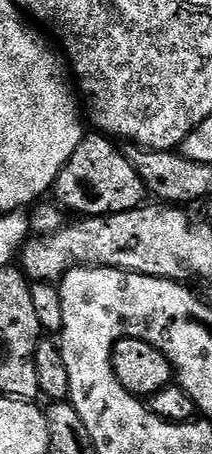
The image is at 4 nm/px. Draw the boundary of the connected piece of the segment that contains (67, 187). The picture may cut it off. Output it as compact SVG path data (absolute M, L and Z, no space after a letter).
M88 132L85 133L83 139L80 140L78 147L71 155L71 158L68 159L66 166L58 174L58 178L55 180L52 187L52 195L54 194L55 203L60 206L60 208L68 211L69 213L74 212L78 214L77 216L89 217L89 216L109 216L112 213L125 213L126 210L136 209L141 207L145 200L147 199L147 188L145 183L142 182L142 178L139 177L138 172L134 170L133 164L125 158L123 151L118 147L116 148L115 144L109 137L106 137L103 133L100 132Z

